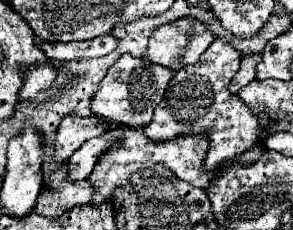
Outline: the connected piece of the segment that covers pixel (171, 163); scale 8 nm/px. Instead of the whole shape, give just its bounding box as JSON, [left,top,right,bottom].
[90,127,216,205]

